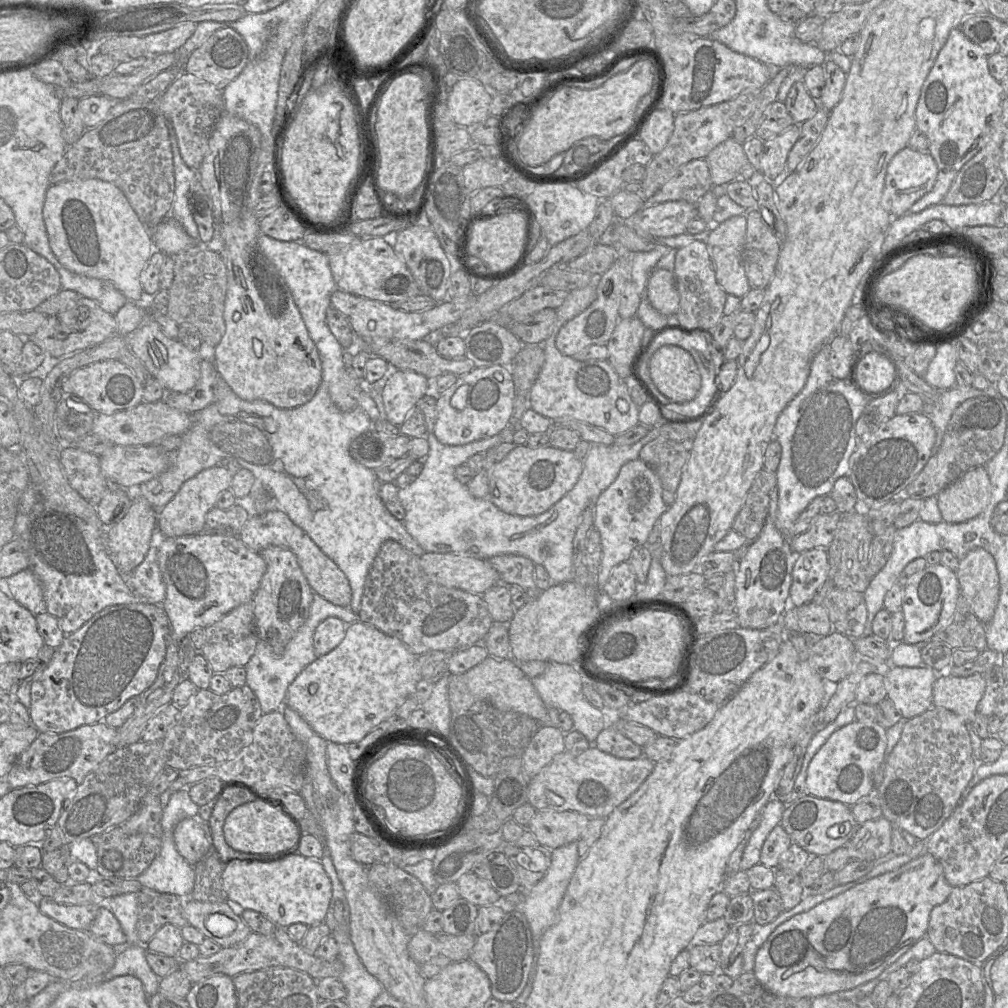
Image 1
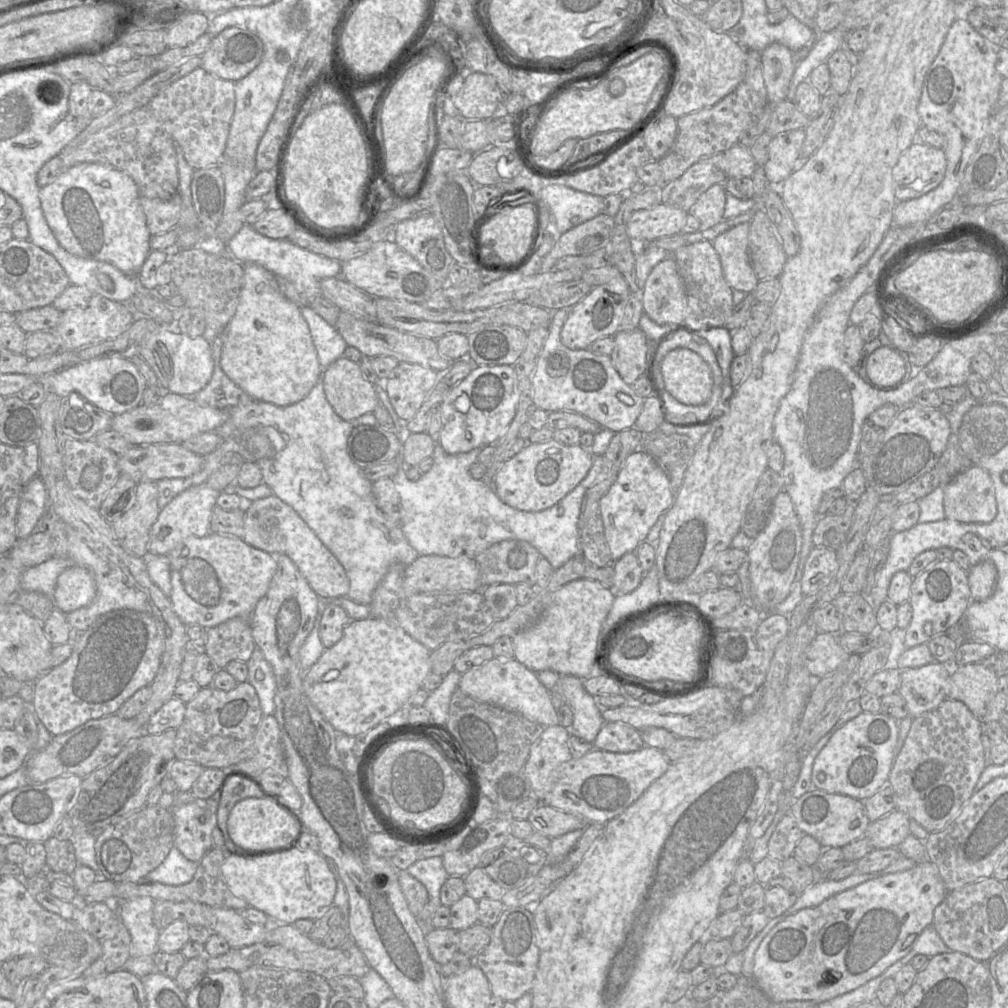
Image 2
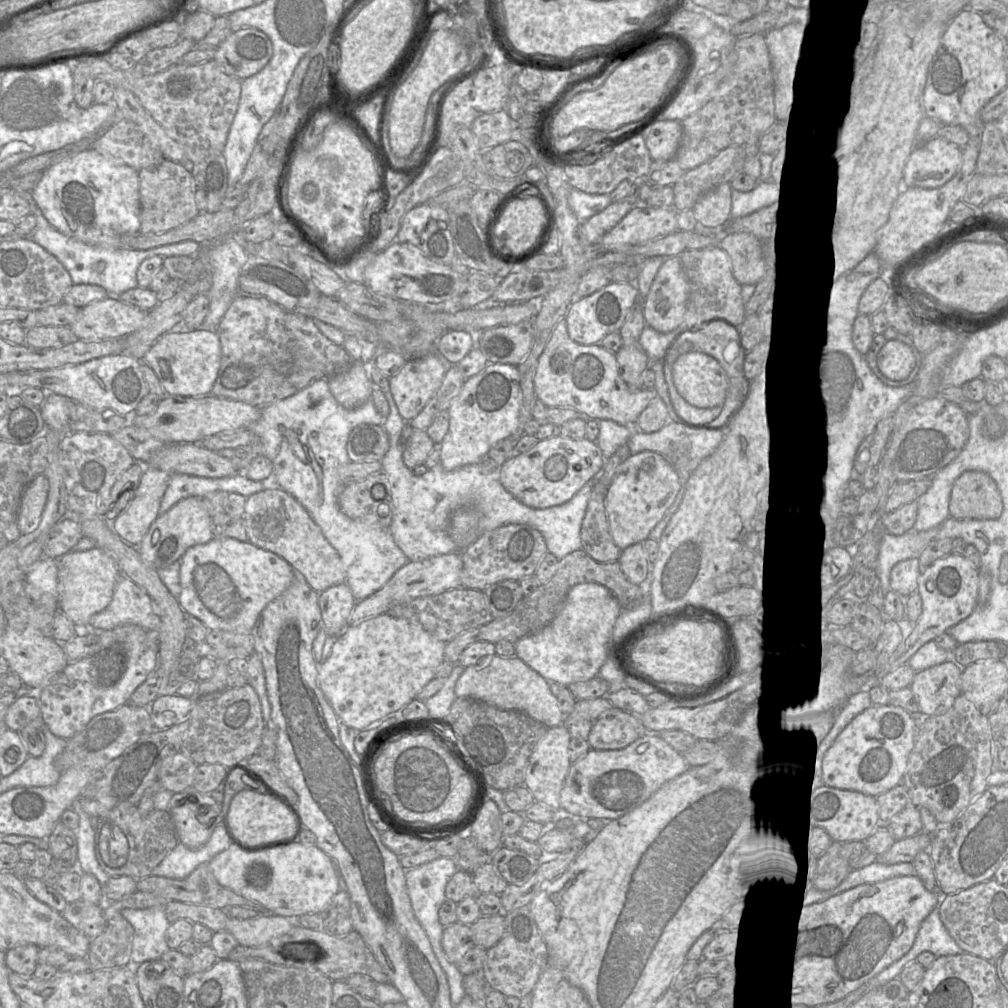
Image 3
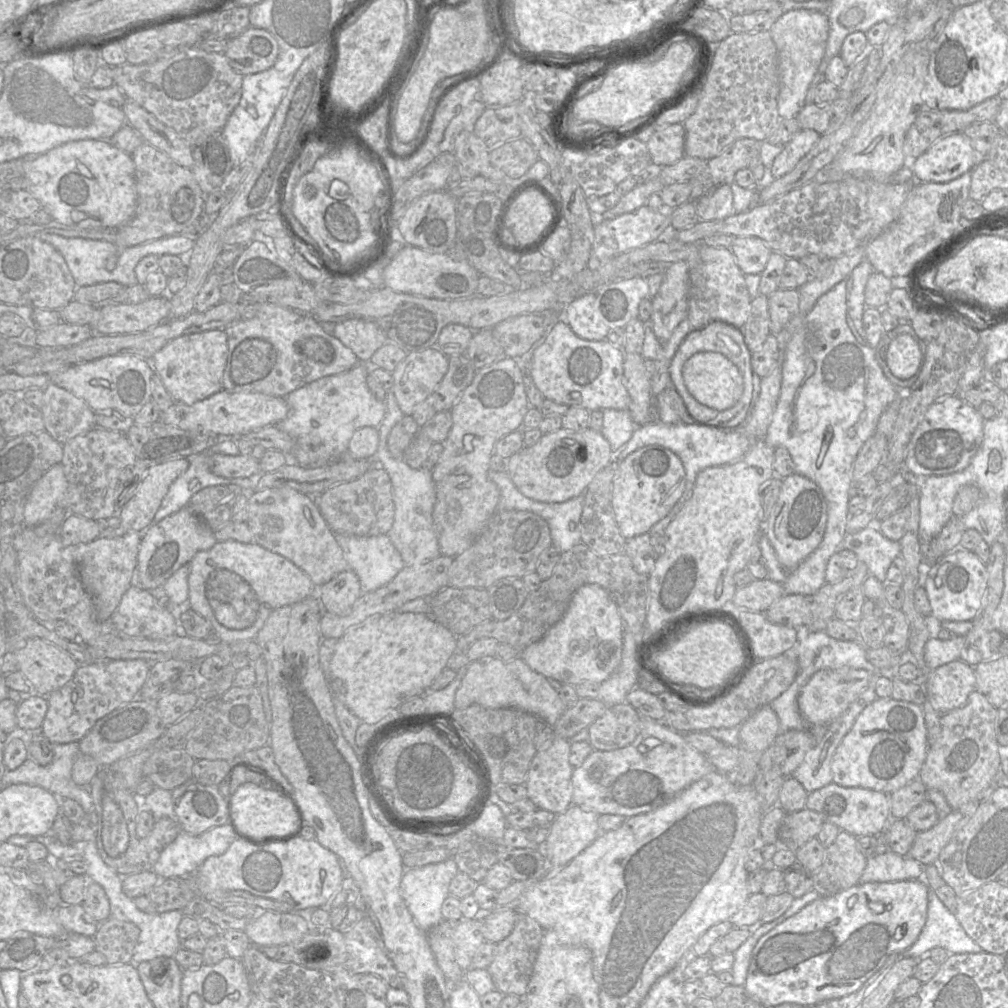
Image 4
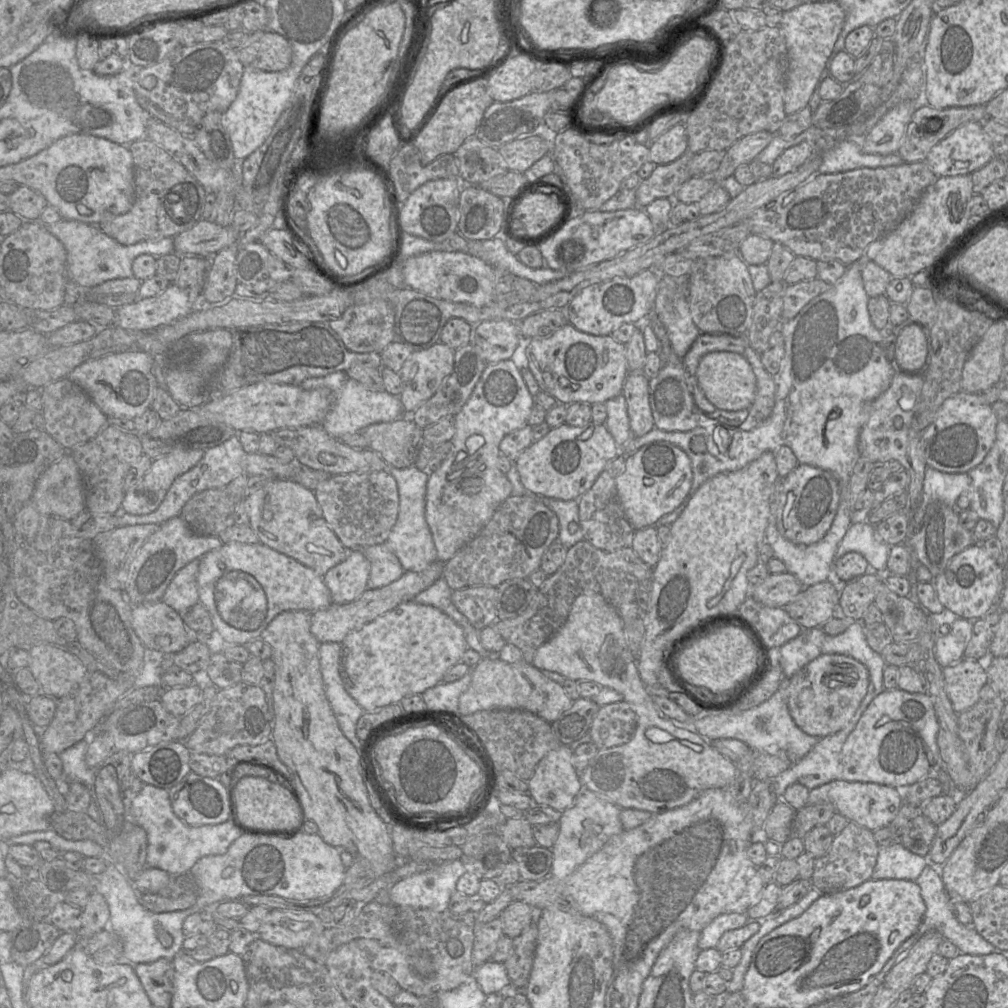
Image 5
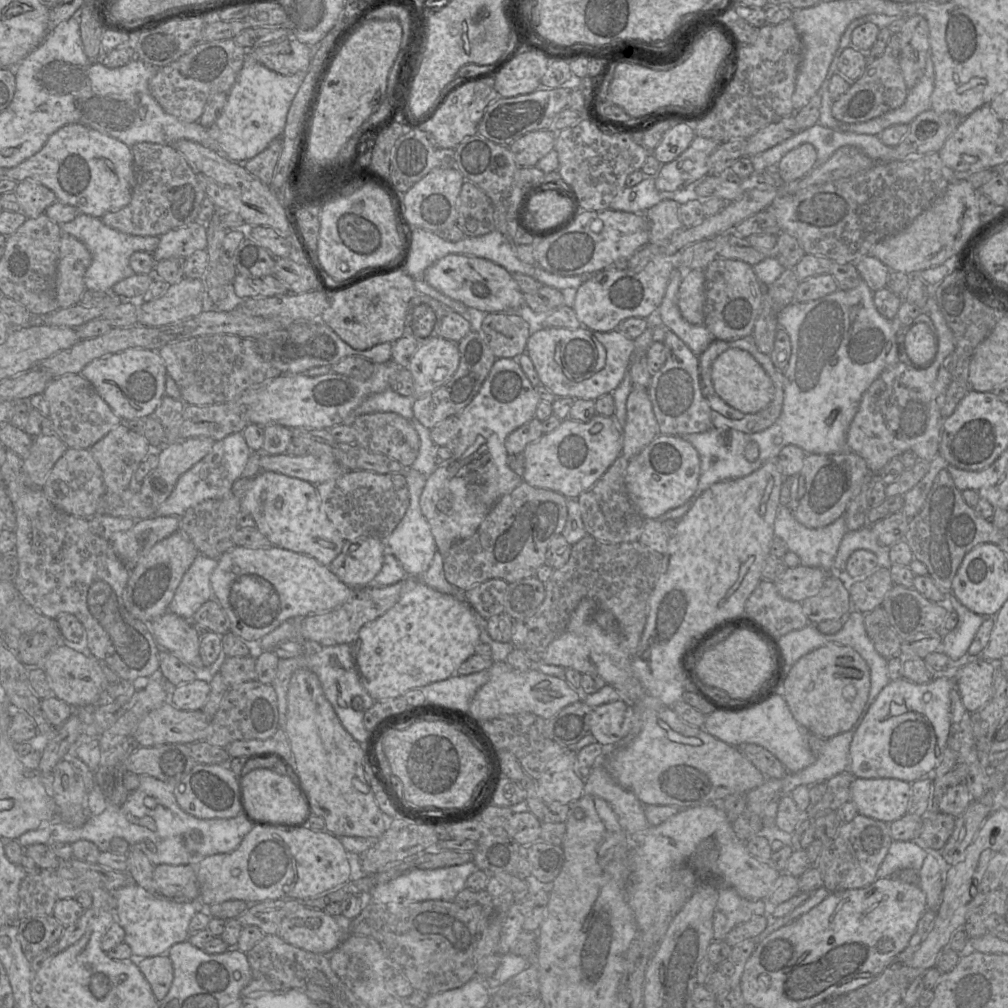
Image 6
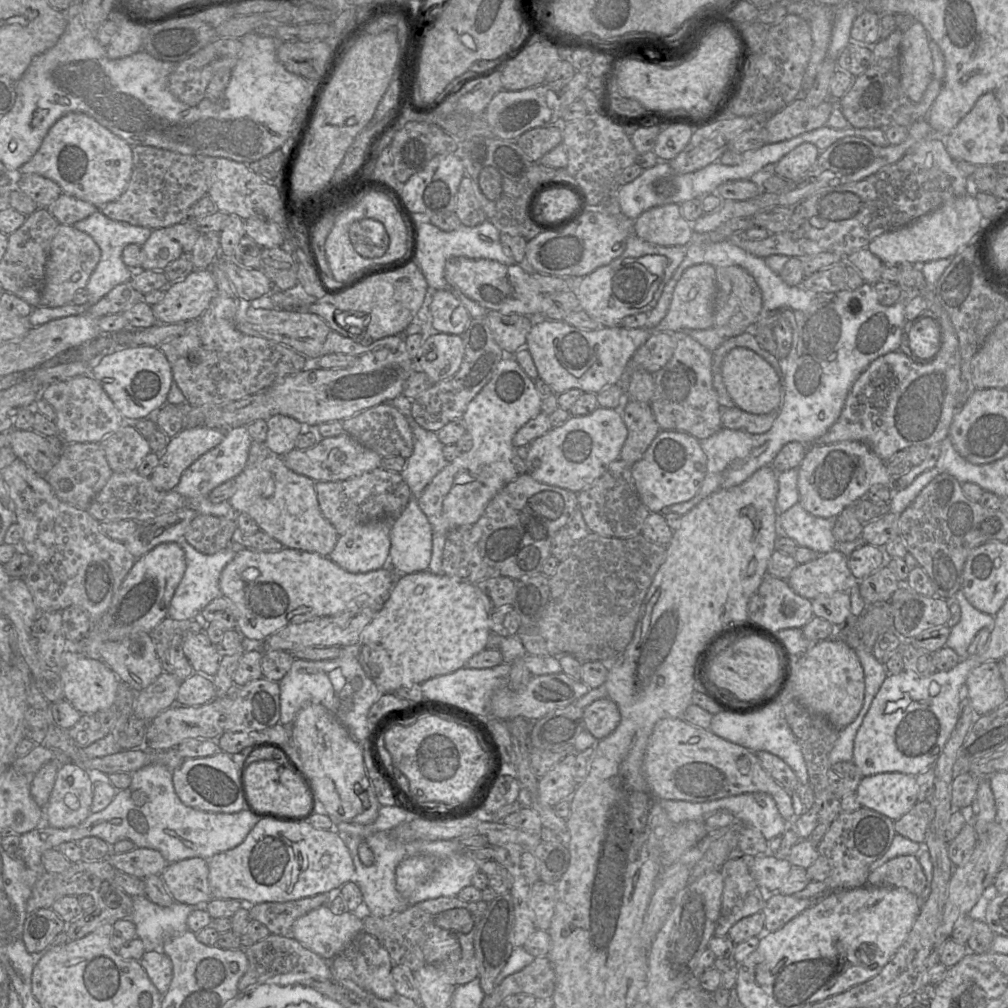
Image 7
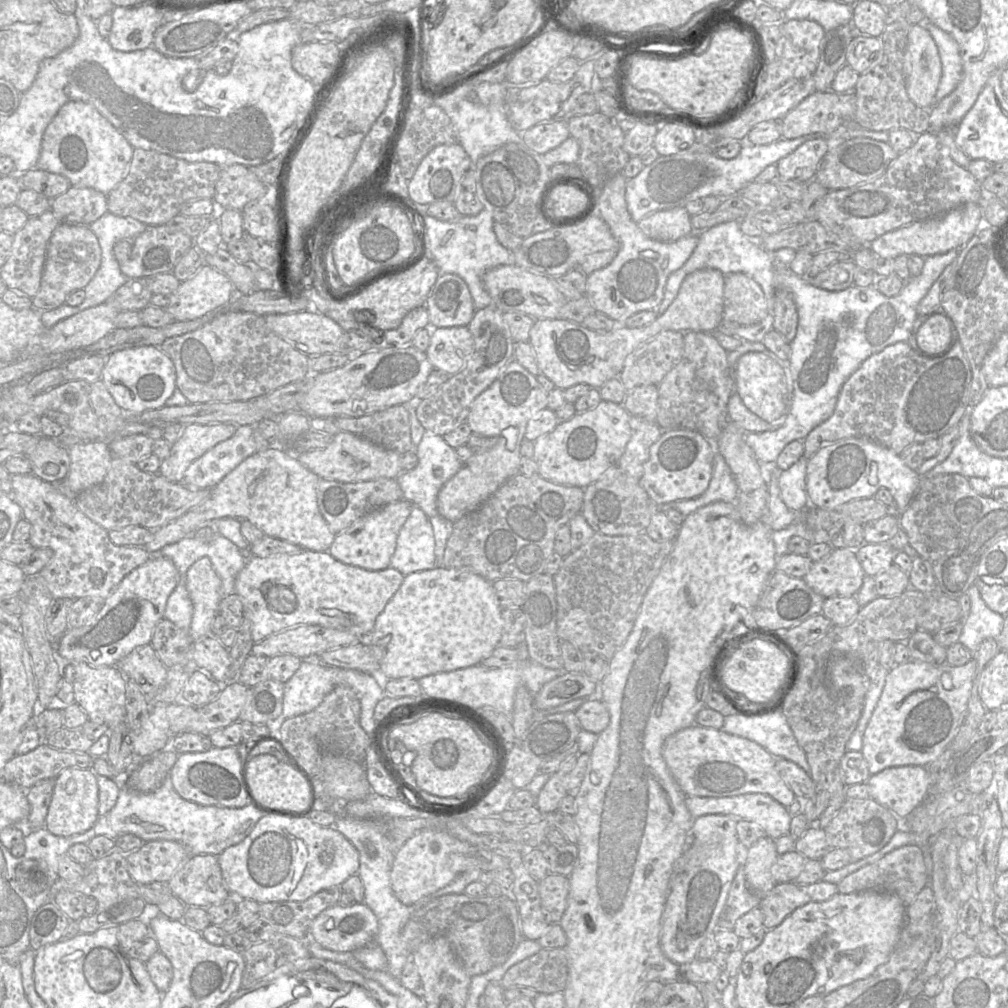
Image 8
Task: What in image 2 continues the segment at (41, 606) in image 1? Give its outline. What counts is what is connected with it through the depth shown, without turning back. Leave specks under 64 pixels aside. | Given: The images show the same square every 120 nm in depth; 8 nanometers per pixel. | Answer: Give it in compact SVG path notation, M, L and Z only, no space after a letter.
M50 558L49 560L27 569L21 576L20 589L34 591L53 598L58 576L74 564L65 558Z

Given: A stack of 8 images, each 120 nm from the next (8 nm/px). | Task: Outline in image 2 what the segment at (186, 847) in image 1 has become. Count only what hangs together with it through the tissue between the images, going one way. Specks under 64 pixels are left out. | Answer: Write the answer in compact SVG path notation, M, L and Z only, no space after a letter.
M194 800L171 809L174 818L174 845L188 860L199 863L212 849L212 831L217 826L216 813L212 813L202 801Z

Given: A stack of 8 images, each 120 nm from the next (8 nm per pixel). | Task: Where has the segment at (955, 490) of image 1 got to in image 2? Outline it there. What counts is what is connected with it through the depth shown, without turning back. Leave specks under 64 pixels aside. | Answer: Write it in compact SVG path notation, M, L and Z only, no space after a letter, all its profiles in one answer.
M972 465L944 486L944 511L948 519L962 523L989 523L997 515L995 488L989 473Z

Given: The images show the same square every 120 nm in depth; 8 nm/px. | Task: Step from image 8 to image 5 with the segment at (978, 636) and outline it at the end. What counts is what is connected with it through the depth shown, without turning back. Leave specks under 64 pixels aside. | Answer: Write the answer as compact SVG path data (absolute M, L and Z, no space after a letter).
M955 617L950 633L946 636L936 637L934 656L942 668L964 659L964 651L971 639L972 630L972 621Z

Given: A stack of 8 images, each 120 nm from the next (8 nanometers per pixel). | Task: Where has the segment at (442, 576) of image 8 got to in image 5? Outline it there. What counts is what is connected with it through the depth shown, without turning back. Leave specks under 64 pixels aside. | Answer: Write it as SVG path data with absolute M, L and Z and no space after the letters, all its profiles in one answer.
M410 600L346 635L341 642L339 672L346 691L363 710L376 711L443 682L446 672L461 661L467 648L462 627L451 617L433 606Z

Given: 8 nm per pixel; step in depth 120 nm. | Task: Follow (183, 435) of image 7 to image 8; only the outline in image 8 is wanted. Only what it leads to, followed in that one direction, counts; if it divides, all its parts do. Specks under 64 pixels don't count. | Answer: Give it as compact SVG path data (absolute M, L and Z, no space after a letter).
M235 424L184 425L170 455L161 461L159 474L174 483L182 483L185 471L208 450L234 435Z

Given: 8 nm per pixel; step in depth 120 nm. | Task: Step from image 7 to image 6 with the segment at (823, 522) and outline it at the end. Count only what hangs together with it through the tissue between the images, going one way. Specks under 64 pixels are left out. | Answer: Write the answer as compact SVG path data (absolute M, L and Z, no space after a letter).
M780 506L774 522L774 534L783 539L790 552L794 552L803 566L821 568L826 572L833 569L834 560L840 543L847 532L843 516L821 528L808 528L799 523L787 506Z

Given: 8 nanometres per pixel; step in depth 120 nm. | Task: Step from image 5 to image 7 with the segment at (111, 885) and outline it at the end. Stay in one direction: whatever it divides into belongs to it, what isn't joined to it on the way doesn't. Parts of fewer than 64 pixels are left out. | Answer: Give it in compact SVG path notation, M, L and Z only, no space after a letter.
M146 895L132 896L133 911L130 919L136 927L136 937L141 939L147 950L161 950L169 937L177 936L186 930L189 914L203 906L173 902L162 907L150 901Z

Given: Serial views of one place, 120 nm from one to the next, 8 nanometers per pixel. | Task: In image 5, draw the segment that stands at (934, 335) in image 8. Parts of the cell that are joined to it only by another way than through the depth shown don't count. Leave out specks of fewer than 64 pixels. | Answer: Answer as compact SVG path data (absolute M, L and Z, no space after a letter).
M912 323L912 324L911 324L911 325L909 325L909 326L907 326L907 327L906 327L906 328L904 328L904 329L903 329L903 330L902 330L902 331L900 331L900 332L899 332L899 333L898 333L898 334L897 334L897 338L896 338L896 344L895 344L895 351L894 351L894 359L893 359L893 360L892 360L892 361L890 361L890 360L889 360L889 359L888 359L888 357L887 357L887 351L888 351L888 348L887 348L887 347L885 347L885 356L886 356L886 358L887 358L887 360L888 360L888 361L889 361L889 363L890 363L890 365L891 365L891 366L892 366L892 368L893 368L893 370L894 370L894 372L895 372L895 373L901 373L901 374L907 374L907 375L917 375L917 374L922 374L922 372L923 372L923 370L924 370L924 369L925 369L925 368L926 368L926 367L925 367L925 366L926 366L926 364L927 364L927 355L928 355L928 344L927 344L927 339L926 339L926 336L925 336L925 333L924 333L924 331L923 331L923 327L922 327L922 326L921 326L921 325L918 325L918 324L915 324L915 323Z

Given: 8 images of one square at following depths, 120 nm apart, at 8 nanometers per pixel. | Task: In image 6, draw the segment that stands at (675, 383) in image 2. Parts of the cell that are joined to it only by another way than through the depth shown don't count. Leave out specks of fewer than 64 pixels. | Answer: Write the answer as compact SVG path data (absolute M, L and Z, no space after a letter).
M729 348L716 358L712 365L712 383L716 394L743 414L764 409L774 395L771 378L750 353L740 348Z

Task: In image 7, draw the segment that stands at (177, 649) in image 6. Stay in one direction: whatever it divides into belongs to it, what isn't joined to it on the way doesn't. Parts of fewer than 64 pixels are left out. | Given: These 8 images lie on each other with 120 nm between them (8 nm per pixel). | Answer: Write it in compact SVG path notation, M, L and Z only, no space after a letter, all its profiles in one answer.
M203 631L188 632L183 638L183 651L195 672L216 674L222 652Z

